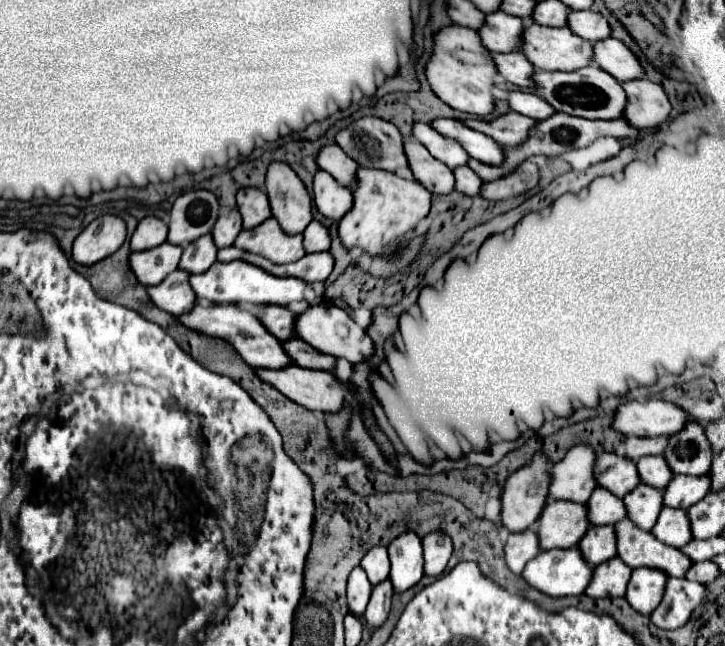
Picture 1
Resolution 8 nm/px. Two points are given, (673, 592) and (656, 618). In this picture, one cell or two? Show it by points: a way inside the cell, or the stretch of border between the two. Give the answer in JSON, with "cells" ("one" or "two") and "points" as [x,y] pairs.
{"cells":"one","points":[[667,600]]}

